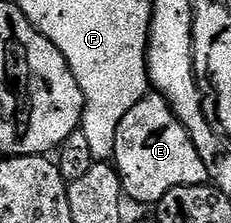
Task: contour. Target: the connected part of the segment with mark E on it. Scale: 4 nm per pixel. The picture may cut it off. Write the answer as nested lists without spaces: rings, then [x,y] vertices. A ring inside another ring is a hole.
[[[147,92],[144,97],[120,120],[120,128],[116,132],[116,148],[112,165],[122,177],[122,192],[127,199],[134,202],[150,202],[157,204],[172,188],[181,186],[204,186],[210,182],[208,168],[204,168],[204,160],[200,160],[200,152],[192,140],[192,136],[184,128],[181,120],[174,115],[174,110],[168,104],[164,95],[157,92]]]

